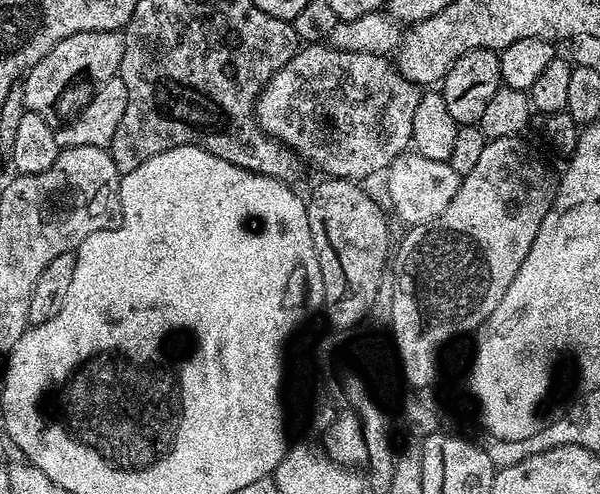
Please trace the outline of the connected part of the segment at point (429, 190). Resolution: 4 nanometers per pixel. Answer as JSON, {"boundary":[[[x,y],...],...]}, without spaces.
{"boundary":[[[404,152],[391,161],[385,171],[387,178],[387,198],[393,209],[399,213],[408,227],[424,225],[433,221],[449,204],[459,191],[461,176],[451,167],[450,162],[438,162],[421,156],[418,152]]]}

